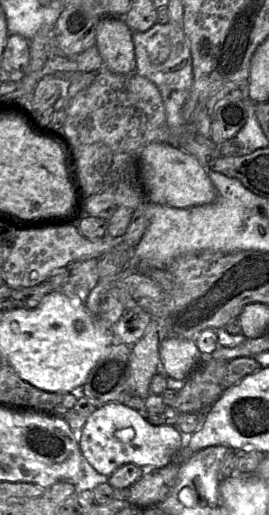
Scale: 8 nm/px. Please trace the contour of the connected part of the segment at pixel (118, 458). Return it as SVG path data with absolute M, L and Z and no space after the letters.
M121 402L101 405L89 416L78 436L83 459L98 474L109 478L125 464L147 469L161 468L172 462L185 443L187 436L176 426L149 424L142 415Z

